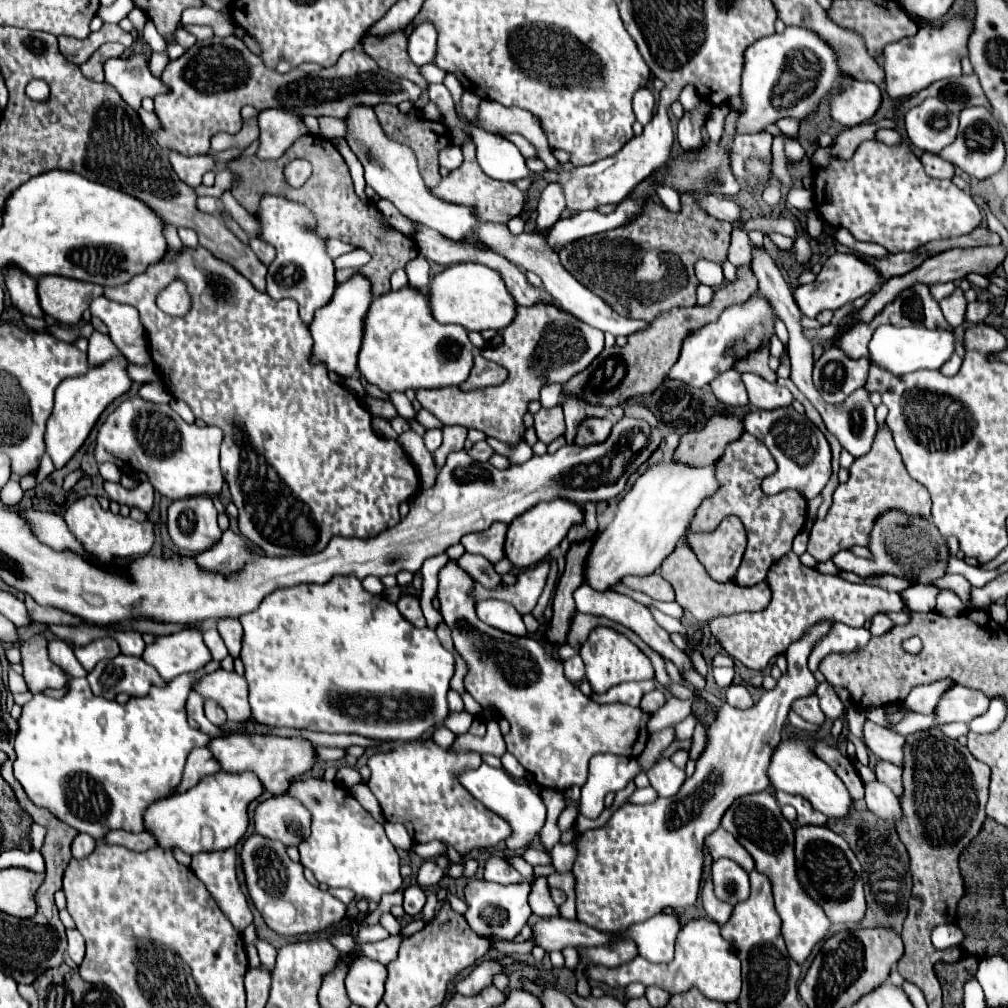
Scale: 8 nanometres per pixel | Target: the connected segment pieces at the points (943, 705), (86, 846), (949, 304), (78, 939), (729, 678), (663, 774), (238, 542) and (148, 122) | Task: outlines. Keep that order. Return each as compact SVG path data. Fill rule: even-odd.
M951 686L933 708L935 726L949 722L971 722L987 708L989 708L989 698L983 692L965 686Z
M77 834L77 838L73 840L73 846L71 846L73 858L85 858L85 856L89 856L93 852L95 844L97 842L89 834Z
M957 288L951 296L939 300L939 306L941 306L941 312L943 312L945 320L953 328L957 328L957 326L961 326L965 322L965 306L967 306L967 300L965 300L961 288Z
M67 930L67 942L69 942L69 958L75 962L75 964L81 964L83 962L83 956L85 956L85 940L81 936L79 930Z
M723 668L723 670L715 670L715 682L719 684L719 686L723 686L723 688L727 688L727 686L731 686L731 682L733 682L733 668Z
M659 760L647 770L647 778L659 796L675 796L685 782L685 772L671 760Z
M225 530L223 538L215 546L211 546L209 550L205 550L201 554L193 554L191 558L203 570L229 576L229 574L237 572L237 568L241 568L241 564L245 564L249 560L249 552L245 550L245 540L239 534Z
M139 108L137 110L137 114L139 114L139 118L141 118L141 122L143 122L143 126L147 128L147 130L157 130L159 128L159 120L157 120L157 116L153 114L153 112L147 112L147 110L143 110L143 108Z

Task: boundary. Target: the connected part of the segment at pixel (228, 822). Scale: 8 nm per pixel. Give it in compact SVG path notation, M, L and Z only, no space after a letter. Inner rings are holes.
M217 772L209 774L183 794L163 798L151 804L145 812L145 826L157 838L161 848L179 846L185 854L201 852L201 828L209 826L213 830L213 850L225 850L235 846L249 826L249 804L263 794L261 780L253 772Z

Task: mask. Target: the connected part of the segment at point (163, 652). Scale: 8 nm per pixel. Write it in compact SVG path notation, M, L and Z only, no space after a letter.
M181 630L169 636L157 636L141 656L167 682L179 674L199 670L211 660L199 630Z

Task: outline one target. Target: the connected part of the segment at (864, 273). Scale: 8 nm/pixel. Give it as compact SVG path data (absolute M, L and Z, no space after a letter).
M837 252L837 254L833 254L833 256L827 258L827 262L823 264L823 268L817 274L815 282L805 284L805 286L799 286L795 290L795 300L797 300L797 304L799 304L799 308L801 308L801 312L805 316L815 318L819 312L823 312L827 308L829 310L837 310L839 306L843 306L847 302L853 302L855 298L871 292L879 282L881 282L879 272L873 266L869 266L863 260L859 260L857 256L839 254Z

